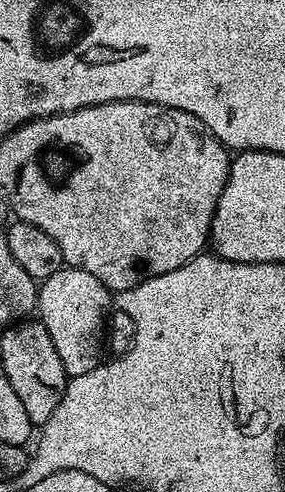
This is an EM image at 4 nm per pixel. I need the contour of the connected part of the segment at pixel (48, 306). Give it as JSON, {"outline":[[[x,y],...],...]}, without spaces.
{"outline":[[[64,267],[41,282],[36,313],[52,337],[52,344],[64,365],[67,378],[84,375],[103,360],[104,330],[111,312],[111,290],[106,289],[96,275],[88,275],[88,271]]]}

